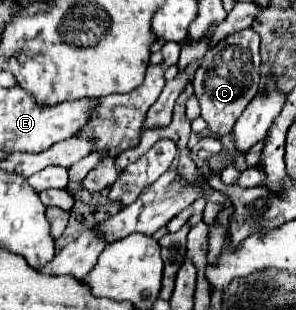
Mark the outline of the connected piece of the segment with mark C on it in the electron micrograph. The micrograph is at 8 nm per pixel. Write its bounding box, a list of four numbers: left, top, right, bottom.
[194,28,260,138]

